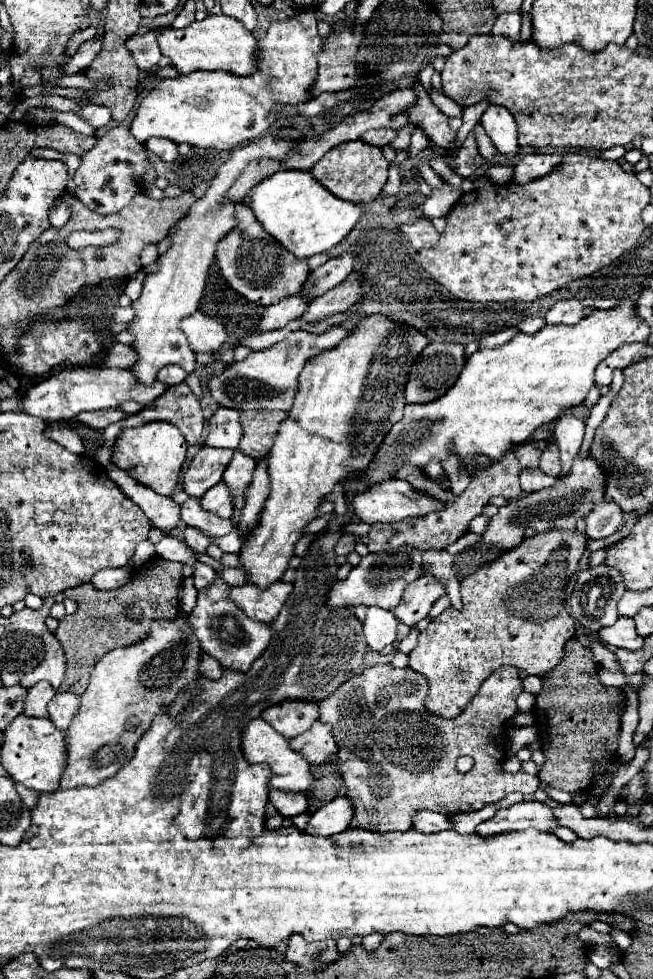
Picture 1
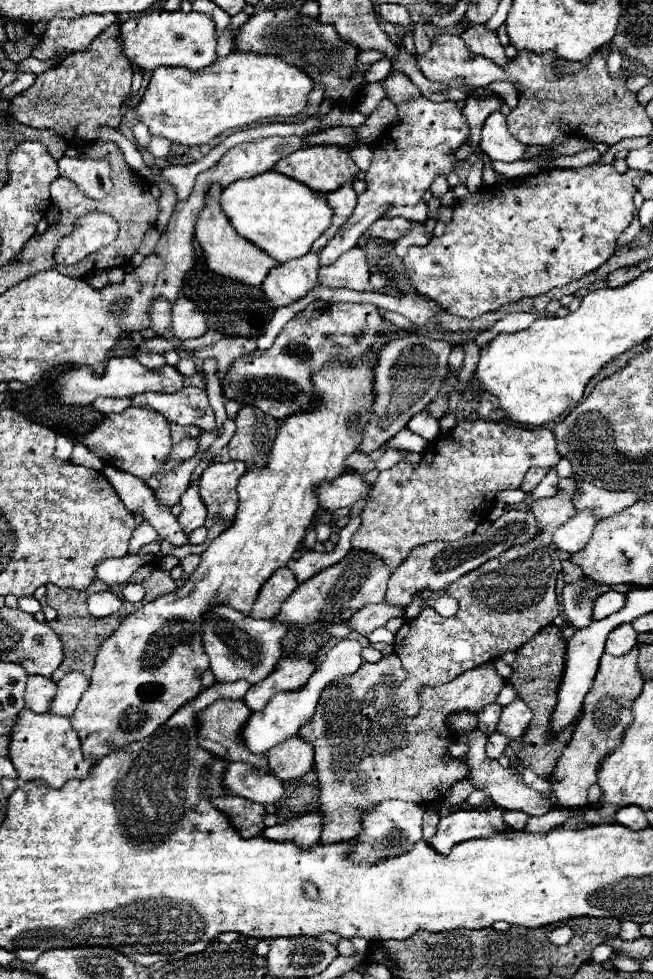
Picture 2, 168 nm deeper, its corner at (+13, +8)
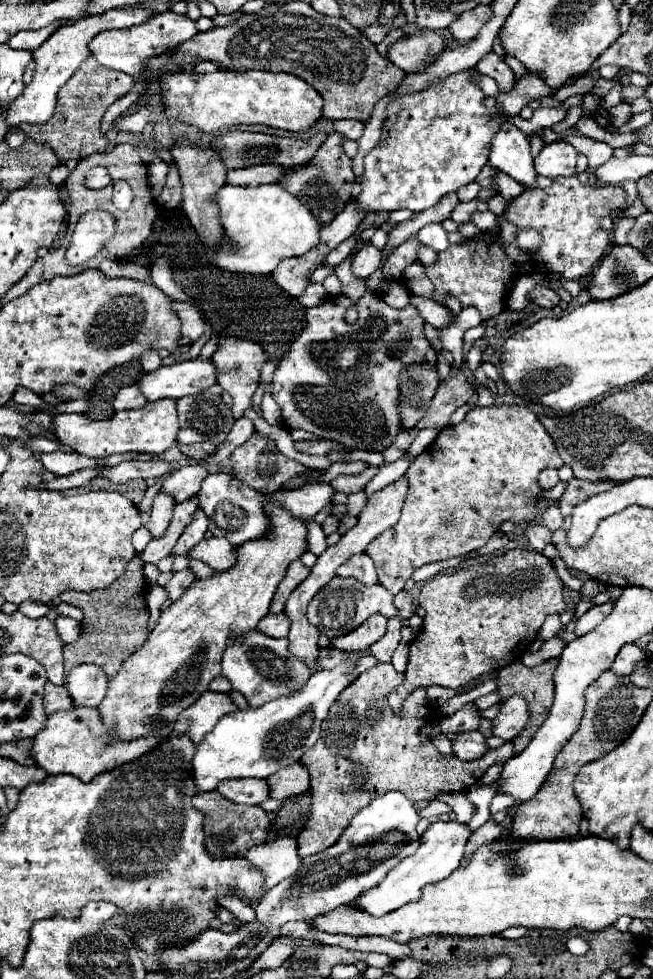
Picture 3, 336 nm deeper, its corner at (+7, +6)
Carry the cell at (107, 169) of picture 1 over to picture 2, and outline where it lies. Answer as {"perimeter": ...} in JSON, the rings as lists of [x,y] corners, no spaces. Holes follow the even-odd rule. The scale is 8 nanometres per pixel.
{"perimeter":[[[61,158],[57,162],[59,176],[73,180],[89,198],[101,200],[111,192],[111,166],[105,160],[87,160],[79,158]]]}

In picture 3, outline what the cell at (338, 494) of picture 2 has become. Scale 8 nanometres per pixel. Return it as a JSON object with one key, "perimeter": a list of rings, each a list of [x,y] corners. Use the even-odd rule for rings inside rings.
{"perimeter":[[[307,482],[297,490],[279,490],[273,494],[273,500],[283,504],[293,516],[311,520],[325,506],[333,504],[335,488],[329,482]]]}

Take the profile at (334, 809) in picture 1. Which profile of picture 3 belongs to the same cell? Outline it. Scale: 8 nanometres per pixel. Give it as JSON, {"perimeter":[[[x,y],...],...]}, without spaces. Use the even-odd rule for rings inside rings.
{"perimeter":[[[283,836],[273,842],[257,844],[245,852],[245,858],[265,874],[265,888],[273,888],[281,880],[293,876],[303,864],[297,854],[295,836]]]}

